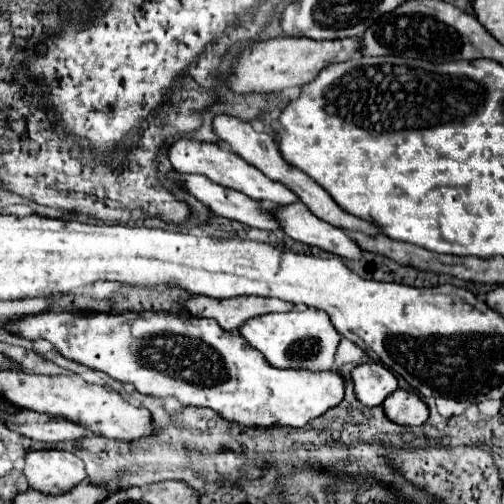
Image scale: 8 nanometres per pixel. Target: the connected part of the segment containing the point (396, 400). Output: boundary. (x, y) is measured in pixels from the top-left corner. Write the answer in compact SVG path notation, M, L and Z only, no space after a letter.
M396 389L390 397L382 403L386 417L398 425L422 425L428 419L428 405L416 395L406 389Z

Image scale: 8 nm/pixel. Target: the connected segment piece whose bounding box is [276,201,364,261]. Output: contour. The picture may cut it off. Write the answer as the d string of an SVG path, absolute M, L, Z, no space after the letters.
M292 203L276 209L276 217L282 223L282 231L290 235L294 241L304 245L320 247L328 253L334 253L342 259L360 259L364 251L360 245L348 237L344 229L338 229L326 221L320 221L304 203Z

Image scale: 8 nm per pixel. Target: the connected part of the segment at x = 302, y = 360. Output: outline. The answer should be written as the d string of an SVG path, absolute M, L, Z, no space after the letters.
M304 309L304 311L288 311L288 313L268 313L254 317L252 321L246 321L246 325L240 327L240 335L258 349L268 363L274 367L294 367L294 369L312 369L322 371L330 369L334 363L336 347L342 339L342 335L334 329L326 313L320 309Z

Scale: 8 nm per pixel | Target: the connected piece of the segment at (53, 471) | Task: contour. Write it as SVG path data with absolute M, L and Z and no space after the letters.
M32 451L24 463L24 475L30 487L48 495L62 495L86 477L82 461L70 451Z

